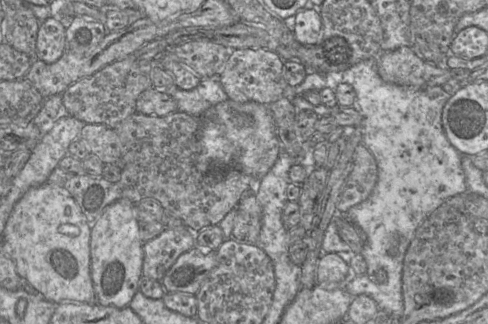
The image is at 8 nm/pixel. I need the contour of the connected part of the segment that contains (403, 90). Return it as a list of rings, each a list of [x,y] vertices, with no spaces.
[[[372,57],[339,72],[323,74],[327,79],[327,87],[333,90],[339,83],[353,87],[356,100],[353,107],[361,114],[362,143],[374,156],[377,169],[377,182],[366,200],[351,207],[344,215],[358,225],[366,234],[367,241],[361,251],[366,261],[366,275],[373,274],[378,267],[378,252],[388,250],[390,256],[398,254],[398,244],[402,243],[400,254],[405,254],[417,227],[438,206],[460,193],[467,191],[462,157],[448,141],[441,124],[441,113],[445,103],[462,86],[450,79],[441,86],[426,89],[411,89],[396,84],[384,82],[377,71],[377,60]]]

